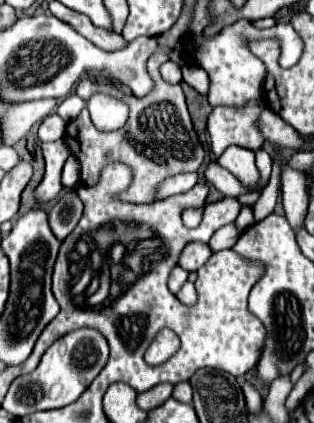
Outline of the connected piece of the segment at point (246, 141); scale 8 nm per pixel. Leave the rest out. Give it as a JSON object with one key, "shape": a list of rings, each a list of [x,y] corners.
{"shape":[[[254,101],[244,111],[232,111],[230,107],[216,107],[208,117],[208,133],[214,155],[220,155],[230,145],[248,147],[258,151],[262,147],[260,131],[256,131],[256,115],[262,111],[262,103]]]}

